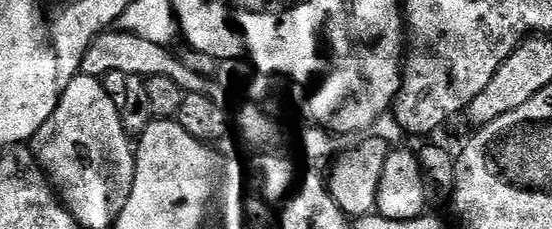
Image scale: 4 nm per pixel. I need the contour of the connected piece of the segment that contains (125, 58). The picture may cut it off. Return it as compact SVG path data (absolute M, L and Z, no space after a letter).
M109 29L106 32L101 33L90 45L88 51L85 52L84 59L81 61L81 74L88 77L97 77L101 79L104 74L111 73L112 71L120 71L126 76L137 76L143 79L149 79L152 77L164 77L175 80L176 85L180 86L183 94L200 94L209 95L214 101L222 101L224 97L224 90L215 83L211 78L197 75L194 71L184 67L181 58L177 57L176 53L171 52L172 49L165 45L152 43L141 37L136 37L134 34L130 34L121 29Z

